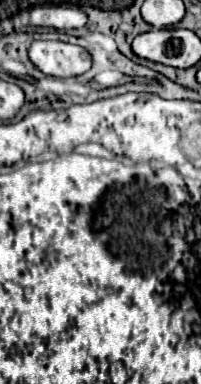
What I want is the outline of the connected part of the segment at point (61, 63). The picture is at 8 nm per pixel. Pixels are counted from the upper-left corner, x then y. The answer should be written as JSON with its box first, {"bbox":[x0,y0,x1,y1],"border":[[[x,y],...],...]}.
{"bbox":[30,40,92,78],"border":[[[36,40],[30,46],[30,60],[48,76],[70,78],[90,70],[92,56],[82,46],[60,40]]]}

